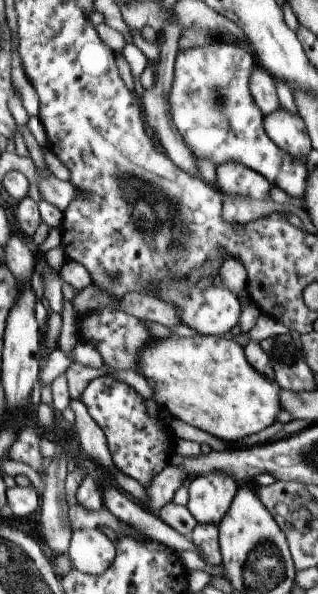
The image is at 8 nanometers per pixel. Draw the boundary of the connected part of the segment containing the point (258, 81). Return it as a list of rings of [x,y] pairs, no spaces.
[[[255,64],[250,71],[248,90],[254,99],[254,104],[261,110],[263,115],[270,114],[279,107],[276,91],[274,90],[275,79],[264,68]]]

